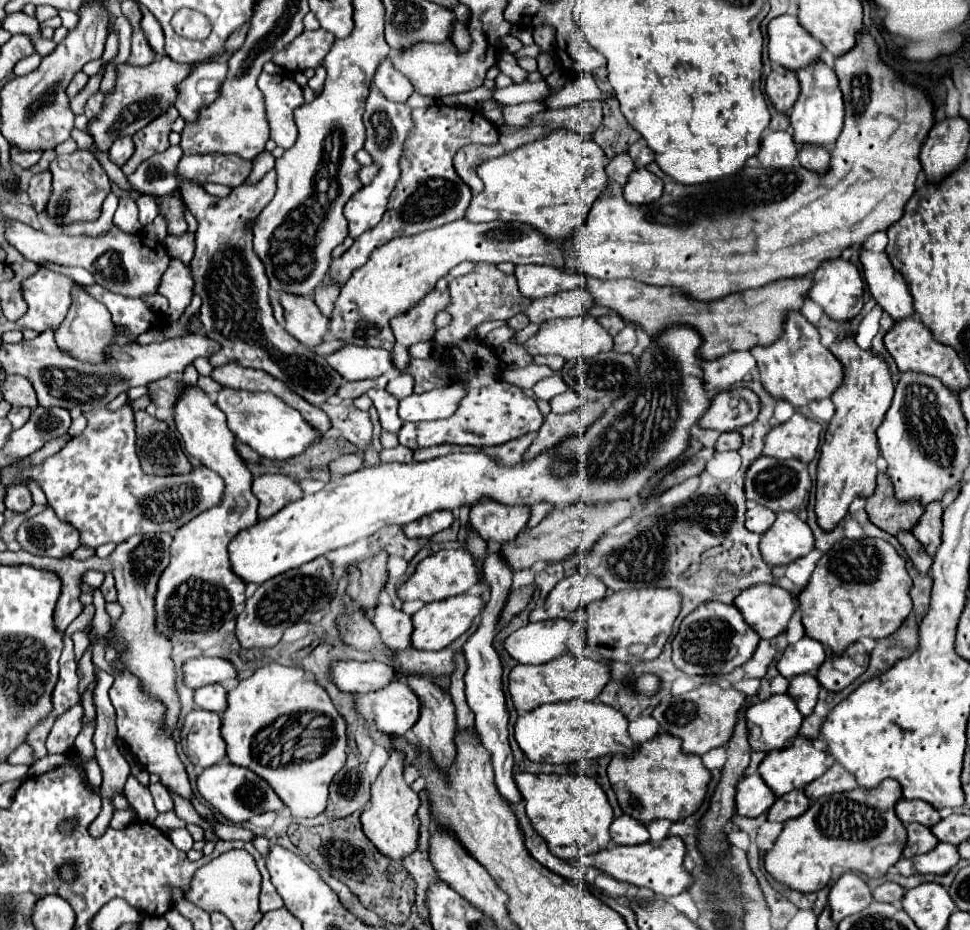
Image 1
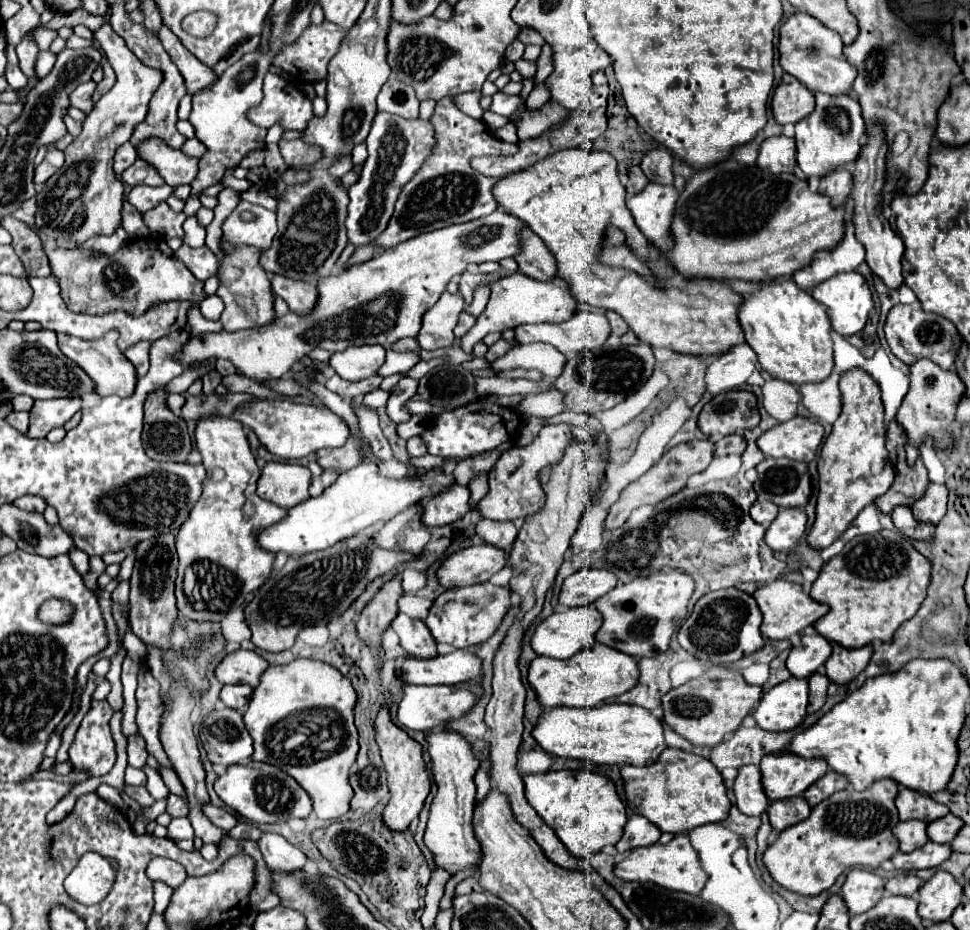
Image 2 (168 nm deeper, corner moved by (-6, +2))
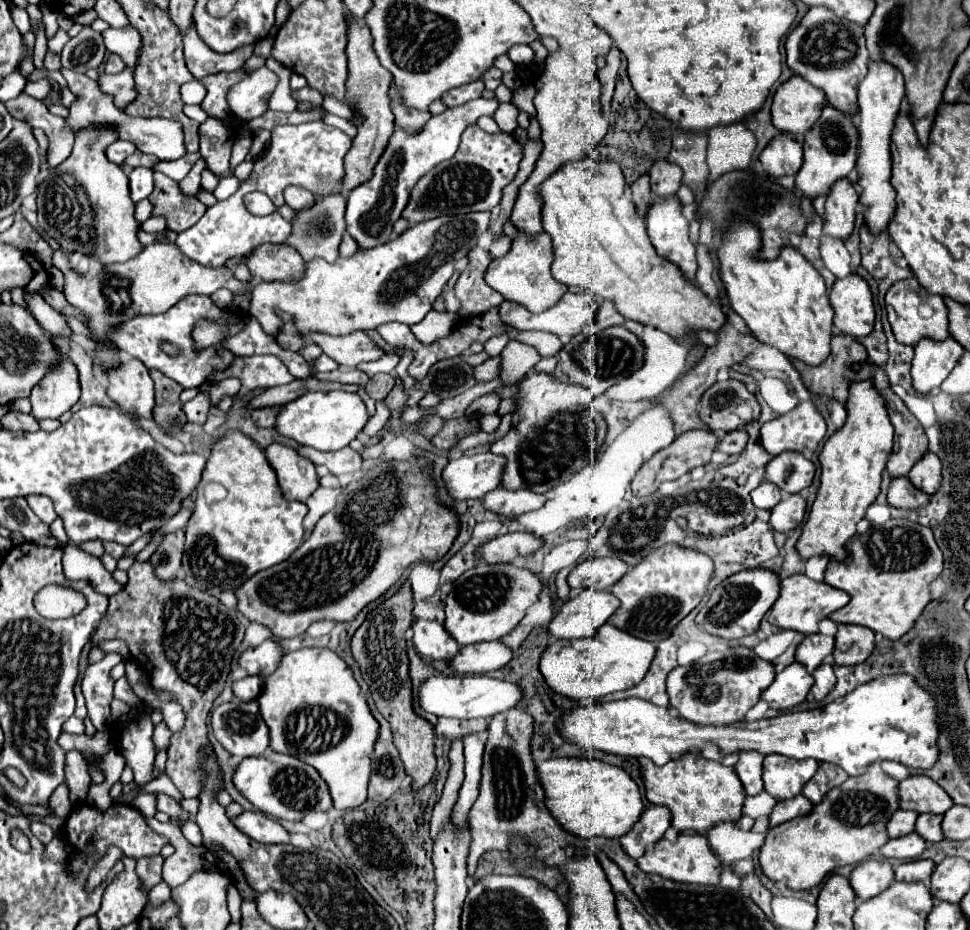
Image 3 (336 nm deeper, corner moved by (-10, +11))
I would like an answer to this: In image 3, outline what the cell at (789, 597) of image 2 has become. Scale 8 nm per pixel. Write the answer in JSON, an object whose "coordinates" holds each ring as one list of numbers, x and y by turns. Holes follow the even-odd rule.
{"coordinates":[[794,574,782,580,782,590,780,596,776,600,776,604,772,606,772,614,770,614,770,624,784,628,784,630,796,630,802,634,814,634,818,632,818,622,828,618,828,614,844,608,850,602,850,596,844,590,832,588,824,582,816,582,810,580,804,574]]}

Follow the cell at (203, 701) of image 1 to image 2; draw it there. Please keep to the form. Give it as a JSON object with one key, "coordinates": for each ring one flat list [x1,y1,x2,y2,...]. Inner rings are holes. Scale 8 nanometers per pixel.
{"coordinates":[[224,685,220,691,220,701,236,711,244,711,244,707,248,705,252,689,248,685]]}

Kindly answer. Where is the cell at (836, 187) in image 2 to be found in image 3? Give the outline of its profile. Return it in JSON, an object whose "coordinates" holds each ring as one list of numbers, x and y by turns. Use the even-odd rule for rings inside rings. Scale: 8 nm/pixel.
{"coordinates":[[838,180,826,198,824,212,824,236,846,240,854,230,854,208,858,204,858,192,850,180]]}

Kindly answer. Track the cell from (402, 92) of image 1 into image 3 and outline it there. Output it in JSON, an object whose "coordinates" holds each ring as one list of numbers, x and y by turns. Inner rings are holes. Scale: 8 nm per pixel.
{"coordinates":[[394,86,390,88,390,98,392,98,392,112,396,118,396,124,408,134,420,132,428,122,430,112,414,112,414,108,402,108,402,104,398,104,398,92,394,92]]}

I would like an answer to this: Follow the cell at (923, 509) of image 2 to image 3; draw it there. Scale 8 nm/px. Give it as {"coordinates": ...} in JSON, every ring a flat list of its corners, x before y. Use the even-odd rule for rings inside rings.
{"coordinates":[[926,452,922,460,914,464,914,468,908,472,908,478,918,490,924,490,926,494,934,494,938,490,938,484,942,480,942,464,934,452]]}

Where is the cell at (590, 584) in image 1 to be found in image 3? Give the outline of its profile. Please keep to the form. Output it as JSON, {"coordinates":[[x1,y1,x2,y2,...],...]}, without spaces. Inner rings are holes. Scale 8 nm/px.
{"coordinates":[[616,556,610,558,590,558,582,564,578,564,570,576,568,584,570,588,594,588,594,590,608,590,612,584,616,584,624,574,628,566]]}

